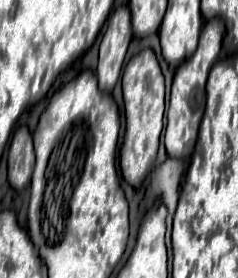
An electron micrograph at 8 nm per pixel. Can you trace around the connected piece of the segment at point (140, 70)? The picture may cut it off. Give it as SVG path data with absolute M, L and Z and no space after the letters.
M142 49L134 55L122 73L122 93L124 93L124 109L126 109L126 135L120 149L120 169L126 183L138 187L142 179L152 169L160 133L162 133L162 117L164 117L164 75L160 71L158 59L152 49Z

